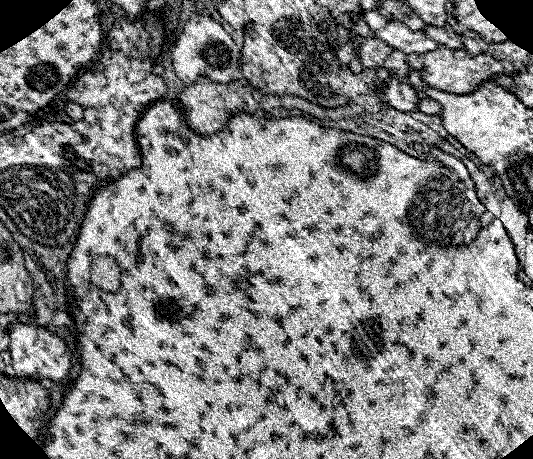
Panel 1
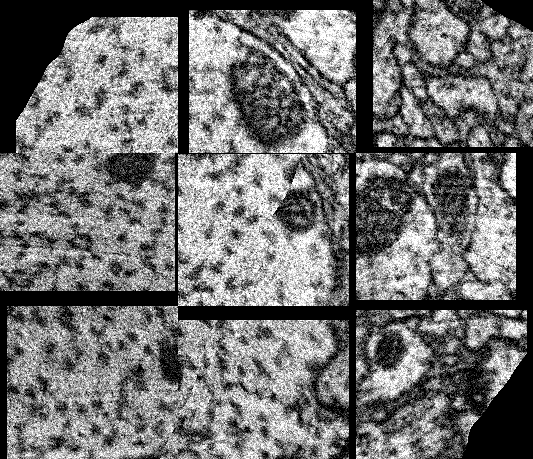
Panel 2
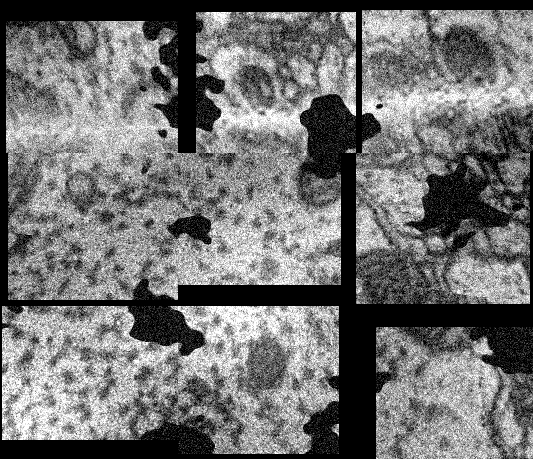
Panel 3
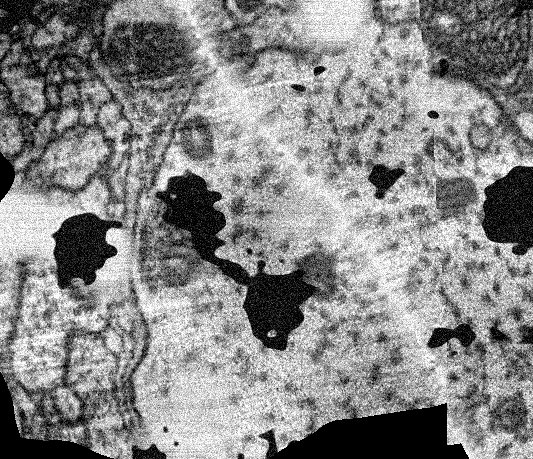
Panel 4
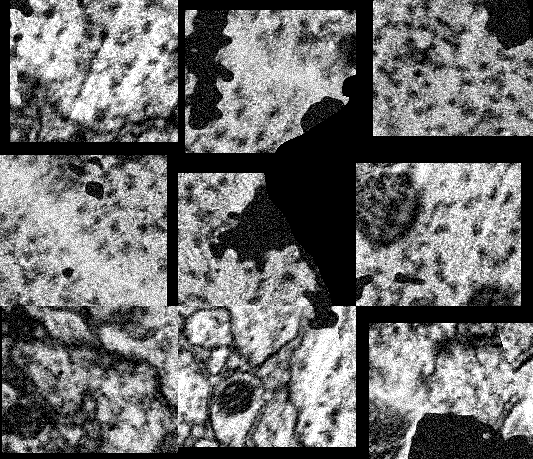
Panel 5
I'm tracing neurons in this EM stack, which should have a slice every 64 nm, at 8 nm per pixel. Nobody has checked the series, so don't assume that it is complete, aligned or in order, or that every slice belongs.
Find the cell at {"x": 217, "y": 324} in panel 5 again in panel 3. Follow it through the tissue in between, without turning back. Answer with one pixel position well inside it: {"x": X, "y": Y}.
{"x": 331, "y": 68}

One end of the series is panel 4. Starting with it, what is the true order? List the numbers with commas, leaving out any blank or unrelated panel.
4, 2, 1, 3, 5

